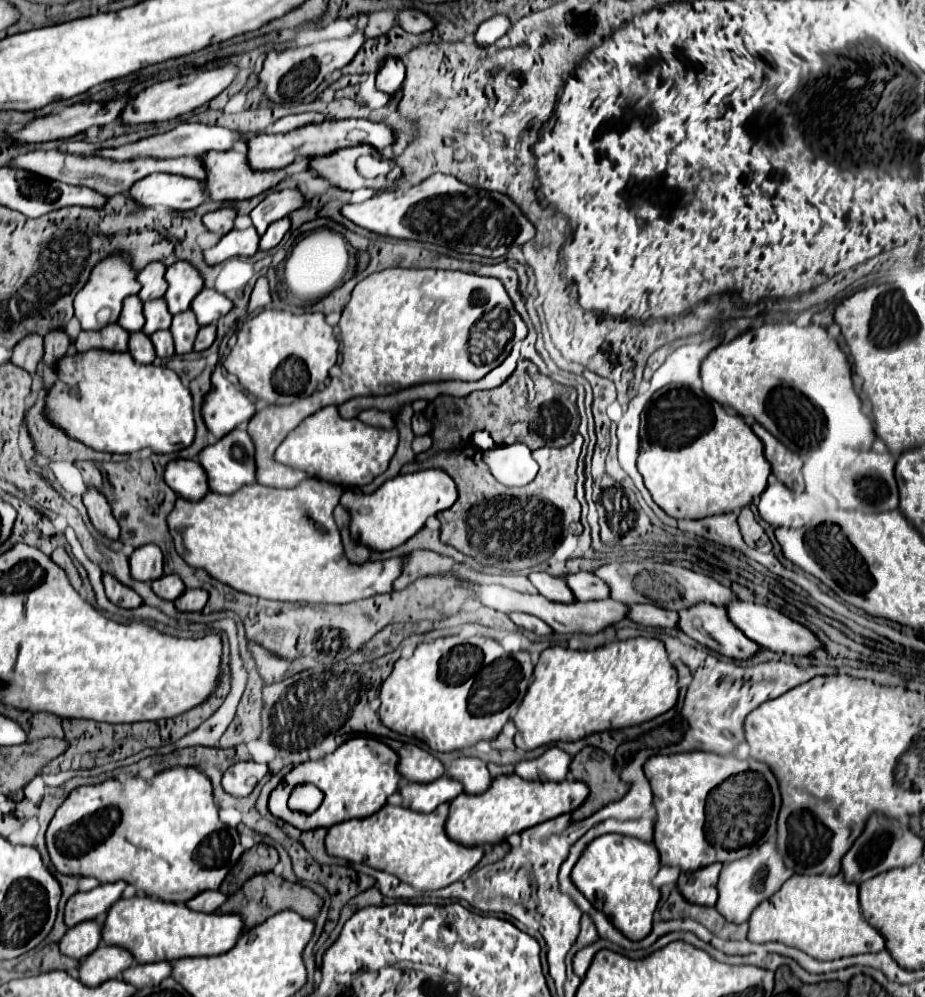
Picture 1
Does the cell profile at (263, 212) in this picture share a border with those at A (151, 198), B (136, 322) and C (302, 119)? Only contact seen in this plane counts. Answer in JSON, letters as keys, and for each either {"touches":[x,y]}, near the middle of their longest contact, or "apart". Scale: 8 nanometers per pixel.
{"A":"apart","B":"apart","C":"apart"}

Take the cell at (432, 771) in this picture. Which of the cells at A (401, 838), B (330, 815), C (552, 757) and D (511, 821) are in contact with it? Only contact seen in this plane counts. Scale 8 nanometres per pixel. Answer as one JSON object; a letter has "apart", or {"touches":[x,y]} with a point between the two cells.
{"A":"apart","B":{"touches":[397,763]},"C":"apart","D":"apart"}

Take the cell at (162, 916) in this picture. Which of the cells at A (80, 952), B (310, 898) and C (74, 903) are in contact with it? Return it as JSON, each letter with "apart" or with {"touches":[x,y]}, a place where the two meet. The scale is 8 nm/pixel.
{"A":{"touches":[101,934]},"B":{"touches":[236,914]},"C":{"touches":[111,904]}}

